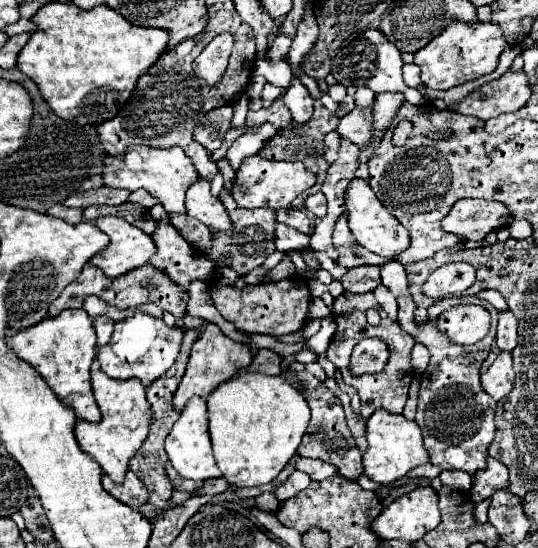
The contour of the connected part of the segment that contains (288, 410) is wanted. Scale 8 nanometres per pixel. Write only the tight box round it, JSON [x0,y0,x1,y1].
[206,373,310,487]

